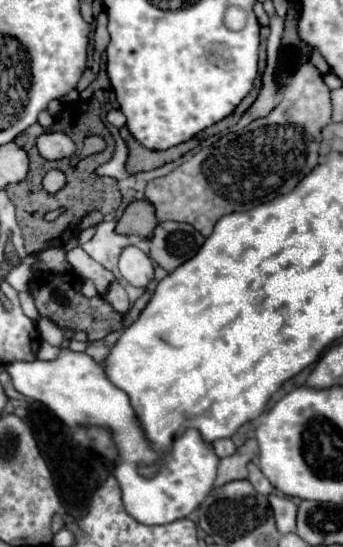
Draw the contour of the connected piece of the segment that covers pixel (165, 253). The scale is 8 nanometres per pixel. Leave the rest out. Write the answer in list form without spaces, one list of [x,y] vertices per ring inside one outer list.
[[[158,223],[150,239],[150,257],[168,273],[192,259],[202,247],[204,237],[188,223]]]

